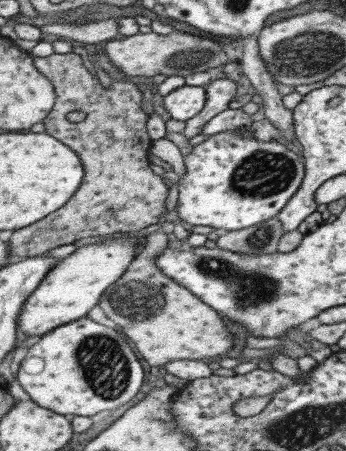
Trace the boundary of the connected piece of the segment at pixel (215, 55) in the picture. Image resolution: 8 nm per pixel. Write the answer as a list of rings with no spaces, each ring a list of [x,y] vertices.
[[[172,30],[169,34],[135,33],[133,36],[113,38],[103,46],[105,54],[116,68],[125,76],[184,76],[194,71],[201,72],[209,68],[217,68],[229,61],[223,51],[223,45],[208,37],[191,35],[189,33]]]

